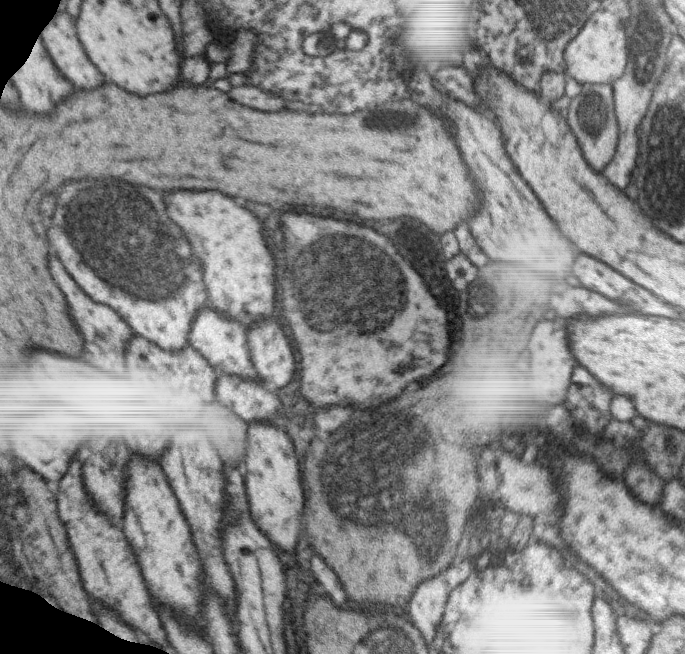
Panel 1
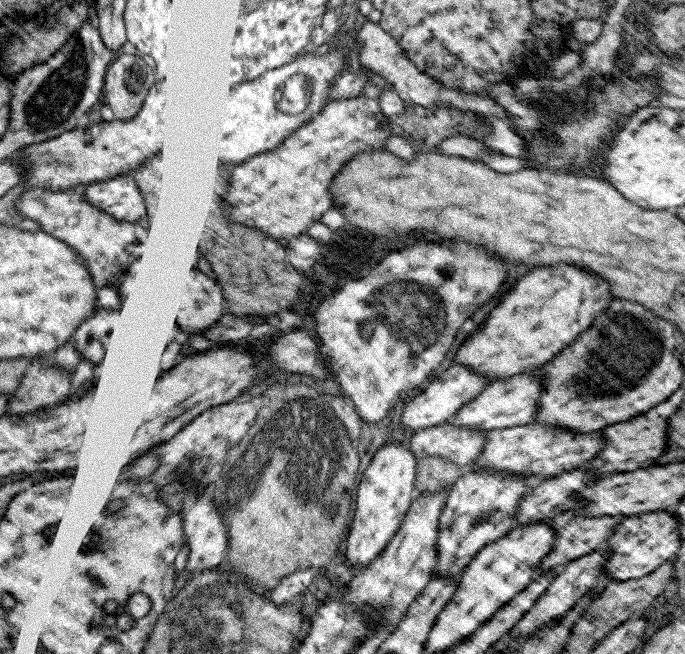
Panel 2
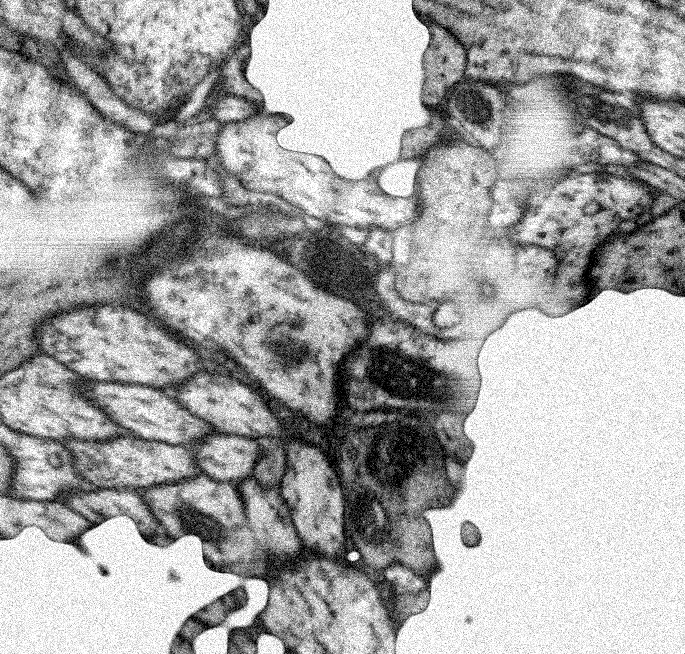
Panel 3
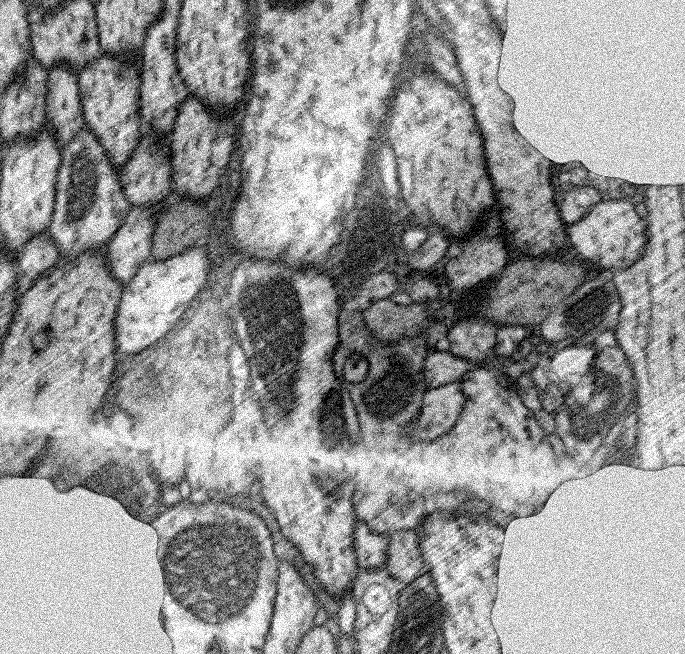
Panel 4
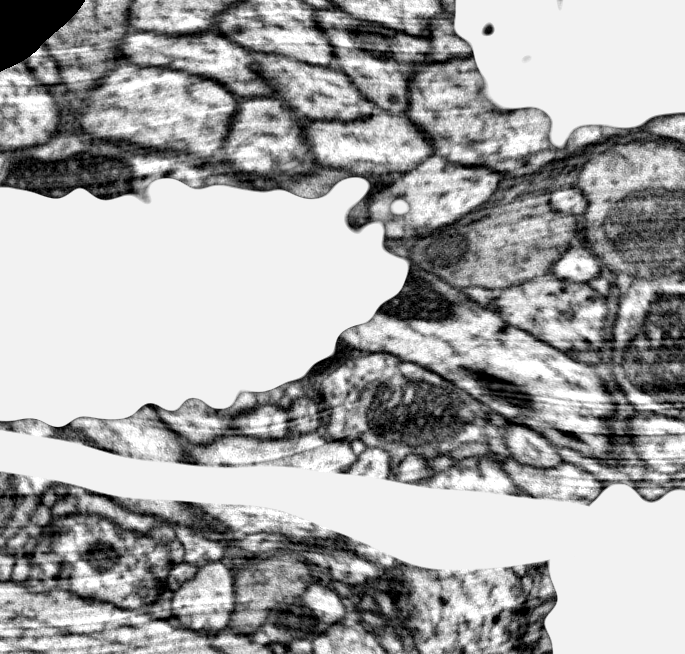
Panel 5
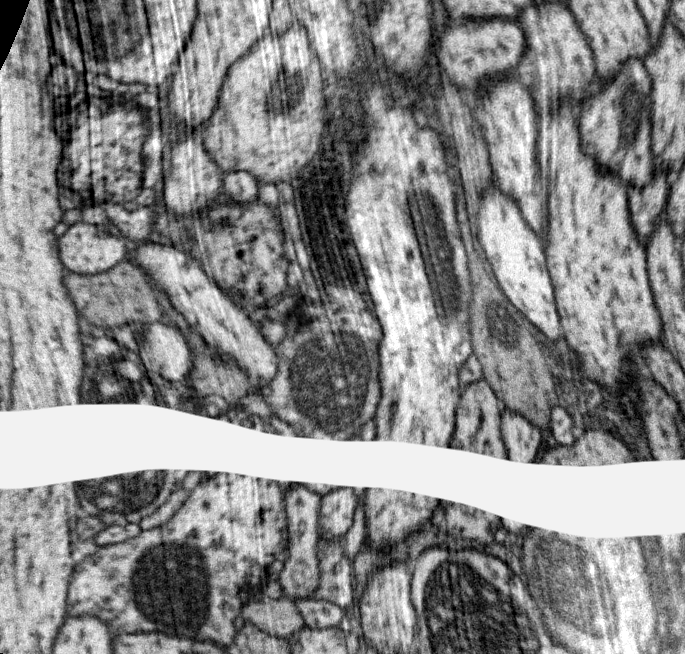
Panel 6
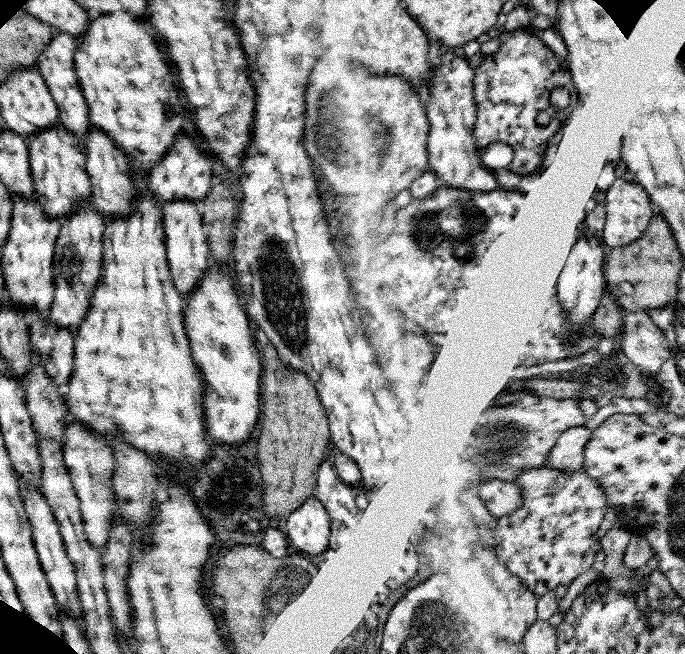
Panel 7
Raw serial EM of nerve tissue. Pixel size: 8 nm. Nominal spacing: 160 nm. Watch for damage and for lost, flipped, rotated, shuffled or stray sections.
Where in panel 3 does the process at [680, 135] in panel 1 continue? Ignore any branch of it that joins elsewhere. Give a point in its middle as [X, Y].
[610, 115]

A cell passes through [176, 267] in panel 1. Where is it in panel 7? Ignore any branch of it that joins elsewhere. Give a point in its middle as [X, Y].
[26, 106]

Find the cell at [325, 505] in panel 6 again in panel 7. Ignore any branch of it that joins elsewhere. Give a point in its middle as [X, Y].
[502, 497]

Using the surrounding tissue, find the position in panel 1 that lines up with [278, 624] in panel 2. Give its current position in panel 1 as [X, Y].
[331, 609]

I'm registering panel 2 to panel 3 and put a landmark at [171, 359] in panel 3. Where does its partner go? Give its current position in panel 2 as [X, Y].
[519, 325]

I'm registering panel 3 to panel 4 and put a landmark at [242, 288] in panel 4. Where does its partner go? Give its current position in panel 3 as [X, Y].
[332, 389]

